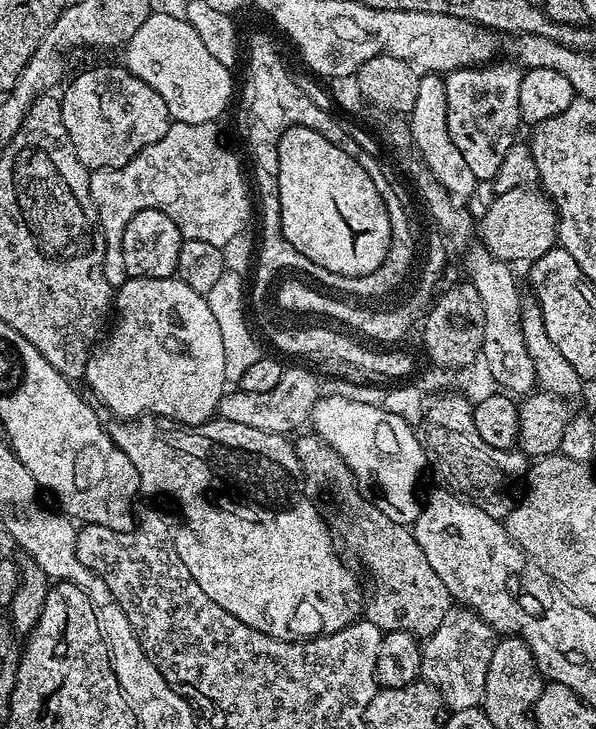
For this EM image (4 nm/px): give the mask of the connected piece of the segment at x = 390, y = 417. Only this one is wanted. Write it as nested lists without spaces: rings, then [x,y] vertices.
[[[321,395],[310,421],[315,435],[321,436],[350,466],[360,495],[365,496],[386,518],[399,524],[415,525],[422,504],[416,501],[416,483],[426,472],[424,448],[417,429],[379,403],[347,400],[344,396]]]

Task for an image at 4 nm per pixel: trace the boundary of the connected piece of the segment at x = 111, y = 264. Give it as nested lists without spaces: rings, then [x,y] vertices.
[[[169,123],[168,129],[166,130],[166,134],[162,134],[162,138],[158,138],[158,142],[154,142],[150,146],[146,146],[145,148],[142,149],[142,151],[134,157],[133,160],[130,162],[126,162],[125,164],[122,165],[120,168],[98,168],[95,169],[90,175],[90,194],[92,195],[92,201],[94,202],[94,206],[98,210],[98,218],[100,219],[100,229],[102,230],[102,234],[104,235],[104,273],[106,274],[106,282],[110,282],[111,284],[115,285],[117,281],[121,279],[125,275],[125,270],[124,270],[124,263],[122,262],[122,234],[126,230],[126,222],[130,222],[130,218],[134,218],[134,214],[138,214],[138,210],[142,210],[143,208],[160,208],[164,213],[166,213],[170,219],[174,222],[174,226],[178,226],[178,230],[180,231],[181,237],[183,237],[184,240],[201,240],[202,242],[210,242],[210,246],[218,246],[219,248],[222,249],[227,249],[229,247],[228,243],[231,242],[232,239],[235,238],[236,235],[239,234],[240,231],[243,230],[244,227],[247,226],[248,224],[248,215],[253,214],[254,212],[254,200],[253,197],[251,196],[252,200],[250,197],[248,197],[248,186],[250,190],[250,184],[248,181],[248,184],[246,181],[244,181],[244,172],[242,169],[240,169],[240,160],[238,157],[235,156],[234,153],[231,152],[230,149],[227,148],[226,145],[223,144],[222,141],[220,141],[220,132],[218,129],[217,125],[215,123],[209,123],[209,124],[202,124],[202,125],[186,125],[186,124],[181,124],[181,123]]]

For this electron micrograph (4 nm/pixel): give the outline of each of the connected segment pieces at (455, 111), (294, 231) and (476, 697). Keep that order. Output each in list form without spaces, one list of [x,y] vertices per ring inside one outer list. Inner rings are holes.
[[[516,62],[496,63],[455,68],[443,77],[448,107],[448,133],[477,182],[495,181],[498,169],[502,167],[502,158],[506,158],[506,150],[517,143],[516,131],[522,128],[518,90],[522,90],[524,72]]]
[[[294,126],[291,130],[282,133],[280,141],[276,143],[276,150],[279,154],[279,160],[275,162],[274,169],[277,174],[278,198],[281,200],[281,234],[286,238],[286,241],[300,251],[307,260],[323,268],[330,269],[334,274],[365,276],[373,272],[378,266],[382,266],[388,252],[387,249],[390,246],[392,227],[390,226],[388,208],[384,204],[384,196],[376,191],[374,177],[363,171],[361,165],[355,163],[350,154],[346,154],[346,150],[337,148],[334,142],[320,139],[317,132],[307,131],[302,126]]]
[[[466,606],[453,607],[442,626],[423,641],[419,677],[438,689],[449,711],[479,707],[485,696],[487,665],[499,639],[493,625],[486,623],[475,611]]]

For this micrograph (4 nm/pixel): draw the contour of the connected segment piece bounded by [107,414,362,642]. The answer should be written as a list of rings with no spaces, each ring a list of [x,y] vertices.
[[[145,414],[135,418],[120,418],[112,423],[116,424],[109,423],[107,425],[108,434],[112,441],[124,451],[126,458],[130,458],[130,462],[134,462],[134,470],[138,470],[140,475],[141,489],[145,493],[147,491],[165,492],[180,507],[180,512],[184,515],[184,520],[188,523],[193,538],[196,539],[196,548],[186,552],[187,566],[194,582],[198,582],[198,586],[202,586],[202,594],[206,594],[206,598],[210,598],[212,602],[218,602],[218,606],[222,606],[224,610],[234,614],[234,618],[238,618],[238,622],[250,626],[256,632],[273,636],[279,640],[299,642],[317,636],[329,636],[342,630],[347,624],[353,624],[358,619],[362,612],[360,584],[356,581],[355,574],[340,561],[340,556],[336,553],[337,545],[334,543],[334,533],[329,521],[325,517],[324,520],[320,517],[319,510],[321,511],[321,509],[318,507],[317,501],[302,487],[300,459],[293,441],[287,435],[266,430],[254,430],[254,426],[242,426],[239,422],[230,422],[219,418],[207,420],[204,424],[179,424],[166,416]]]

